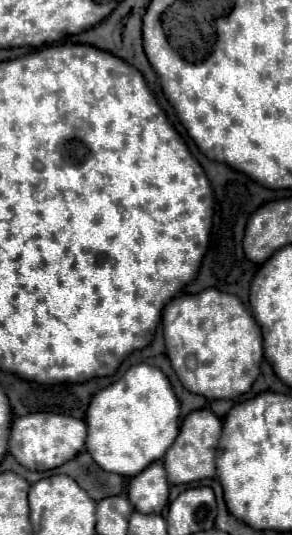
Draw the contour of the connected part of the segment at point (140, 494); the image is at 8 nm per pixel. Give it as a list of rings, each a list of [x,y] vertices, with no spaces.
[[[155,462],[151,468],[139,472],[139,476],[133,476],[129,480],[127,496],[137,512],[161,514],[169,500],[169,482],[163,464]]]

